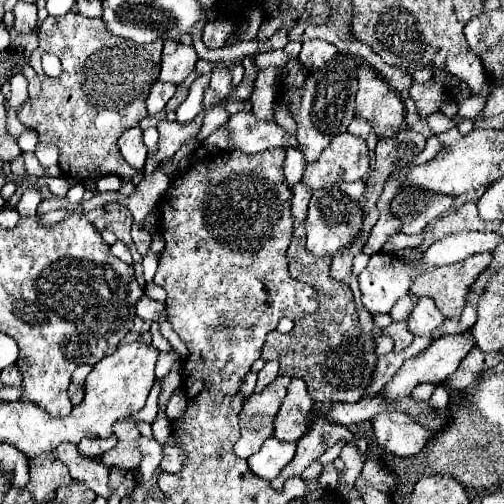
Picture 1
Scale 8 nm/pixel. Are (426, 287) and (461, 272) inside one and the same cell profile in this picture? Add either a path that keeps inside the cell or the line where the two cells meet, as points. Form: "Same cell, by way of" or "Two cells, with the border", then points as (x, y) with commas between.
Same cell, by way of (434, 283)

